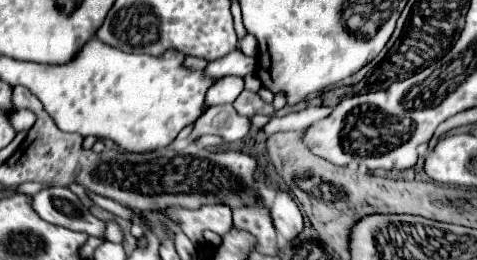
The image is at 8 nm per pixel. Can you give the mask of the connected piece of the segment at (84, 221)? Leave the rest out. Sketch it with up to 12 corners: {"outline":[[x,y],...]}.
{"outline":[[67,187],[33,195],[47,223],[103,237],[105,223]]}

